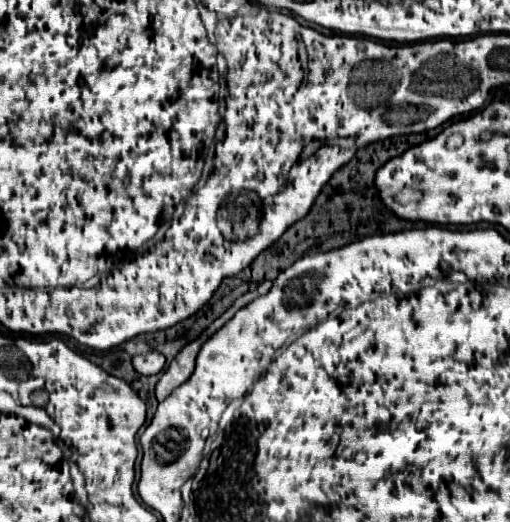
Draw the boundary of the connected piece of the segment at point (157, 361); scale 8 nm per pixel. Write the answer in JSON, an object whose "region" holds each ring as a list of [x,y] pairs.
{"region":[[[151,350],[147,354],[137,354],[137,356],[133,356],[133,366],[139,374],[153,376],[153,374],[159,374],[163,370],[165,356],[157,350]]]}

